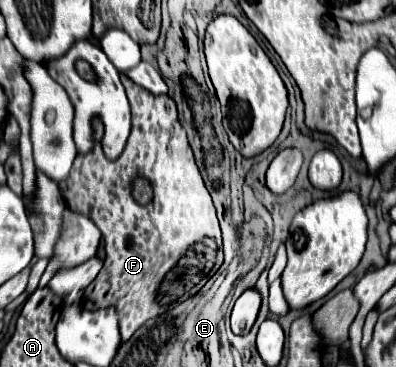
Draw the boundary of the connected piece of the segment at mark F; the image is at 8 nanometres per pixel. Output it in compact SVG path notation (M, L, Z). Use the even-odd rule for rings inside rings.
M122 75L122 85L126 87L126 95L132 107L132 133L128 139L128 145L124 153L110 161L106 155L102 155L102 147L94 147L86 155L78 155L72 171L68 175L66 189L72 195L74 209L92 221L96 221L96 227L102 231L104 237L104 251L106 259L104 265L94 279L88 295L86 295L86 307L90 311L96 309L118 309L118 323L120 323L120 343L128 341L134 331L144 325L148 319L154 319L164 313L164 307L156 303L156 291L160 285L160 277L164 277L172 267L176 267L176 261L196 243L202 239L216 239L220 237L220 227L216 219L216 209L212 205L210 193L204 187L202 175L196 167L192 149L186 139L186 131L182 129L176 113L176 105L168 95L152 95L144 87L130 81L130 77ZM136 177L148 179L152 183L154 197L148 205L140 205L132 197L132 183Z

